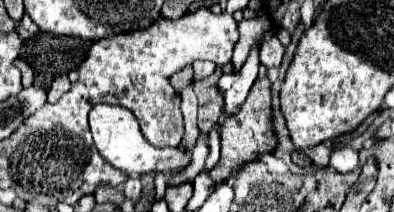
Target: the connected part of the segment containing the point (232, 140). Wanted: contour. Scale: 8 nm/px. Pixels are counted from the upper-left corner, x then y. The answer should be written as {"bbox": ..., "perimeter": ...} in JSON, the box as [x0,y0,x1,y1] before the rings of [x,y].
{"bbox":[210,66,276,182],"perimeter":[[[260,66],[260,74],[250,88],[246,102],[234,116],[226,116],[224,124],[220,124],[220,160],[210,170],[214,182],[224,182],[230,178],[234,166],[242,166],[244,162],[256,160],[264,152],[272,152],[276,146],[276,138],[272,132],[272,110],[270,110],[270,80],[266,76],[266,68]]]}

